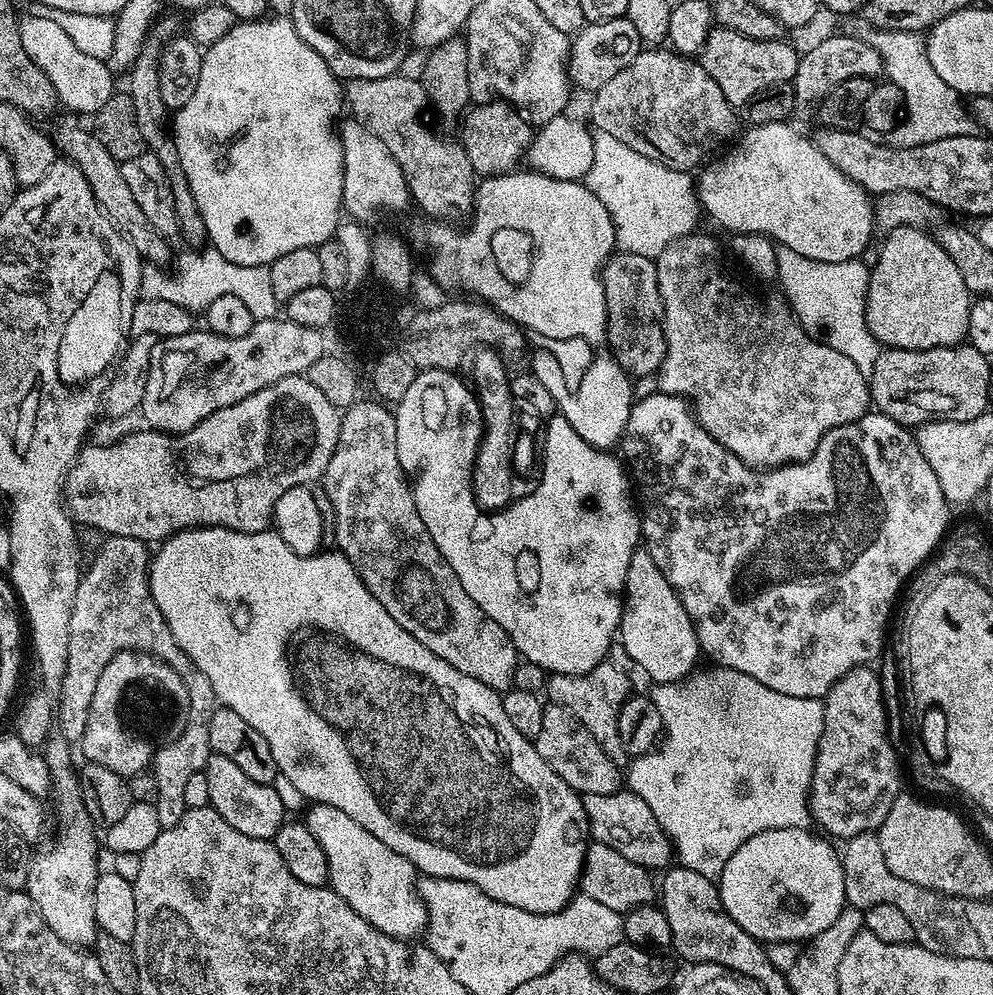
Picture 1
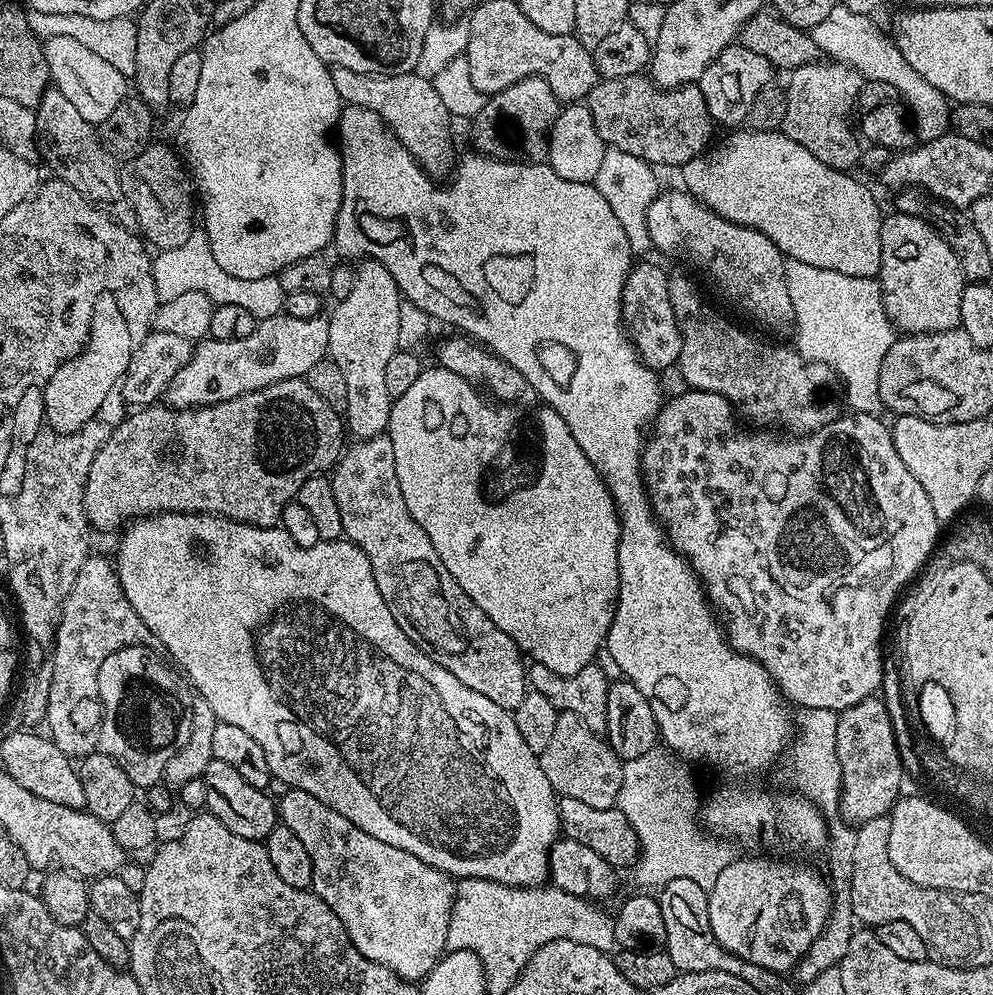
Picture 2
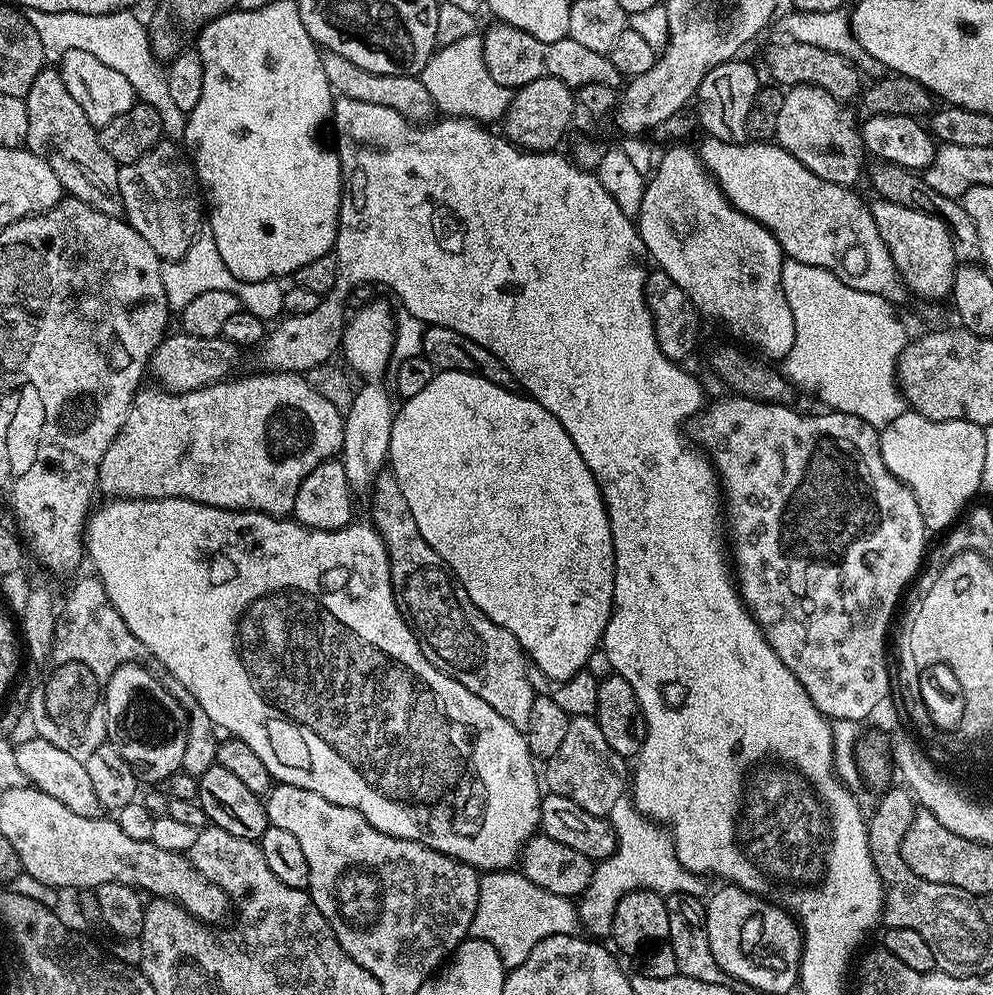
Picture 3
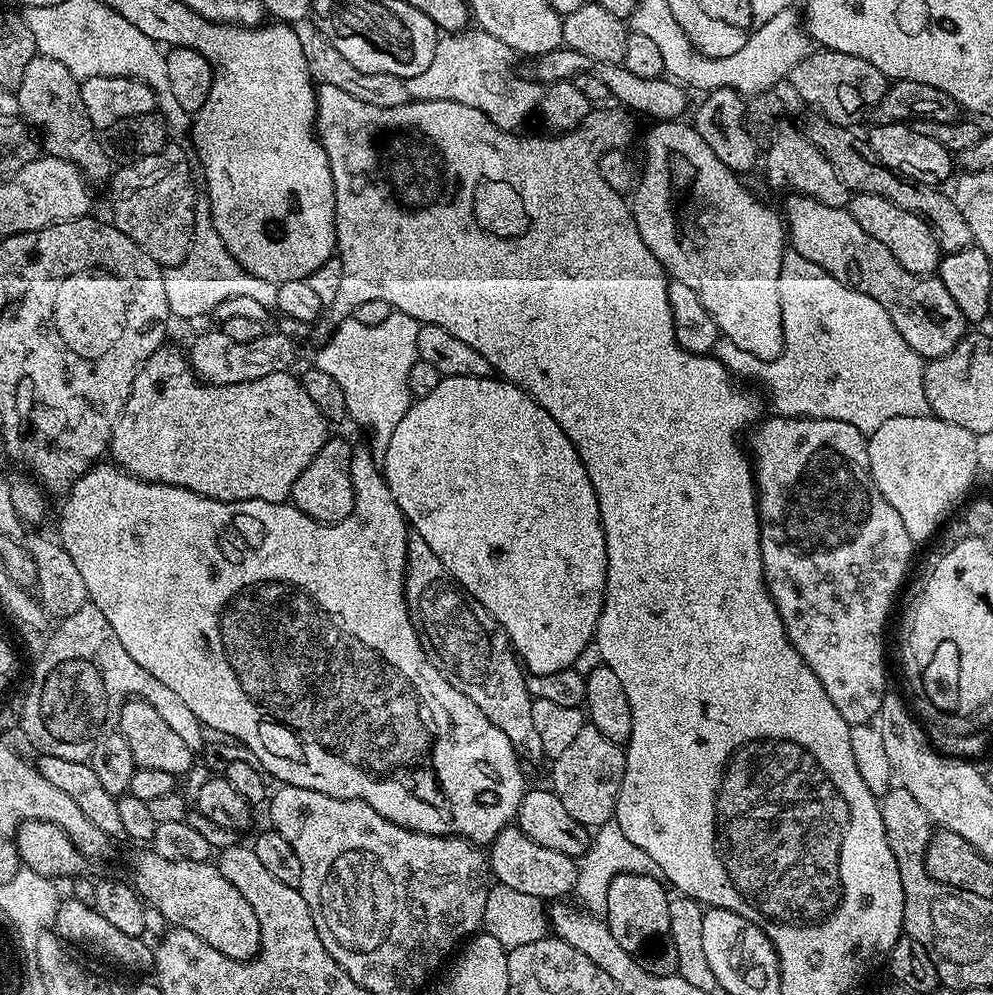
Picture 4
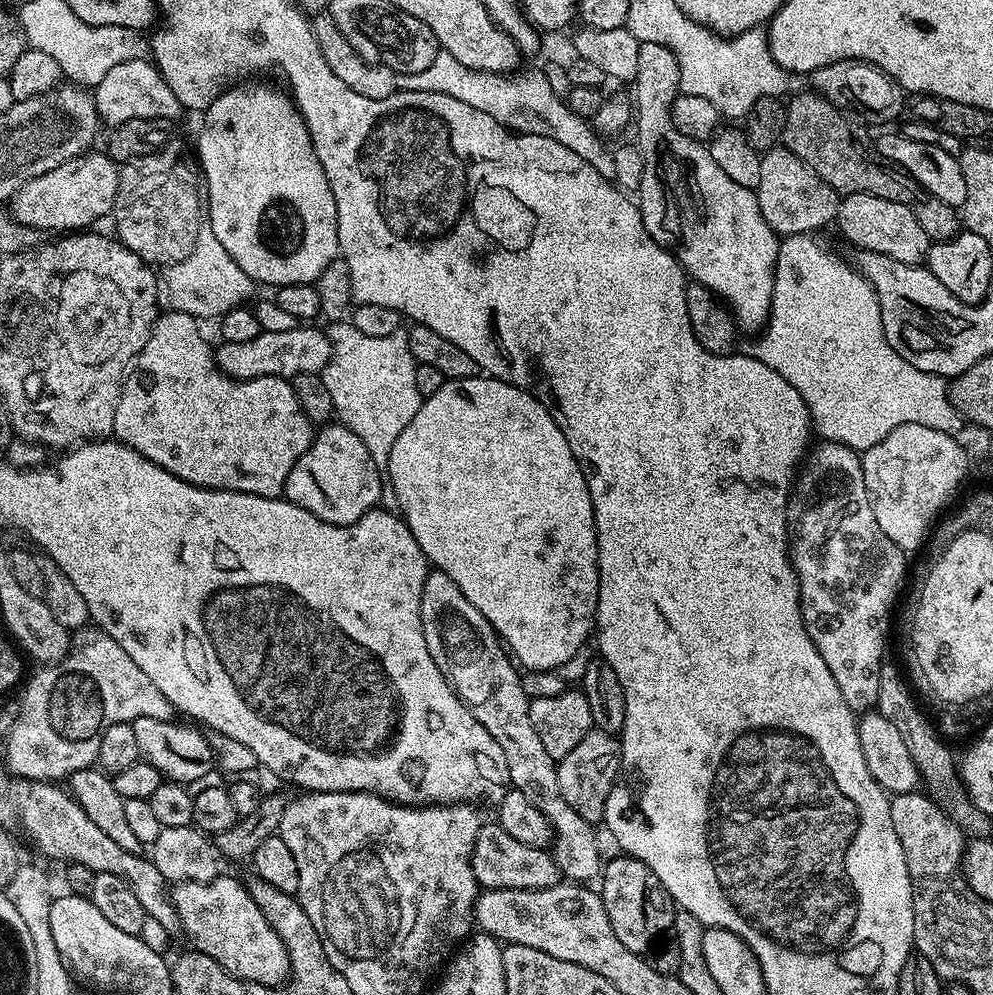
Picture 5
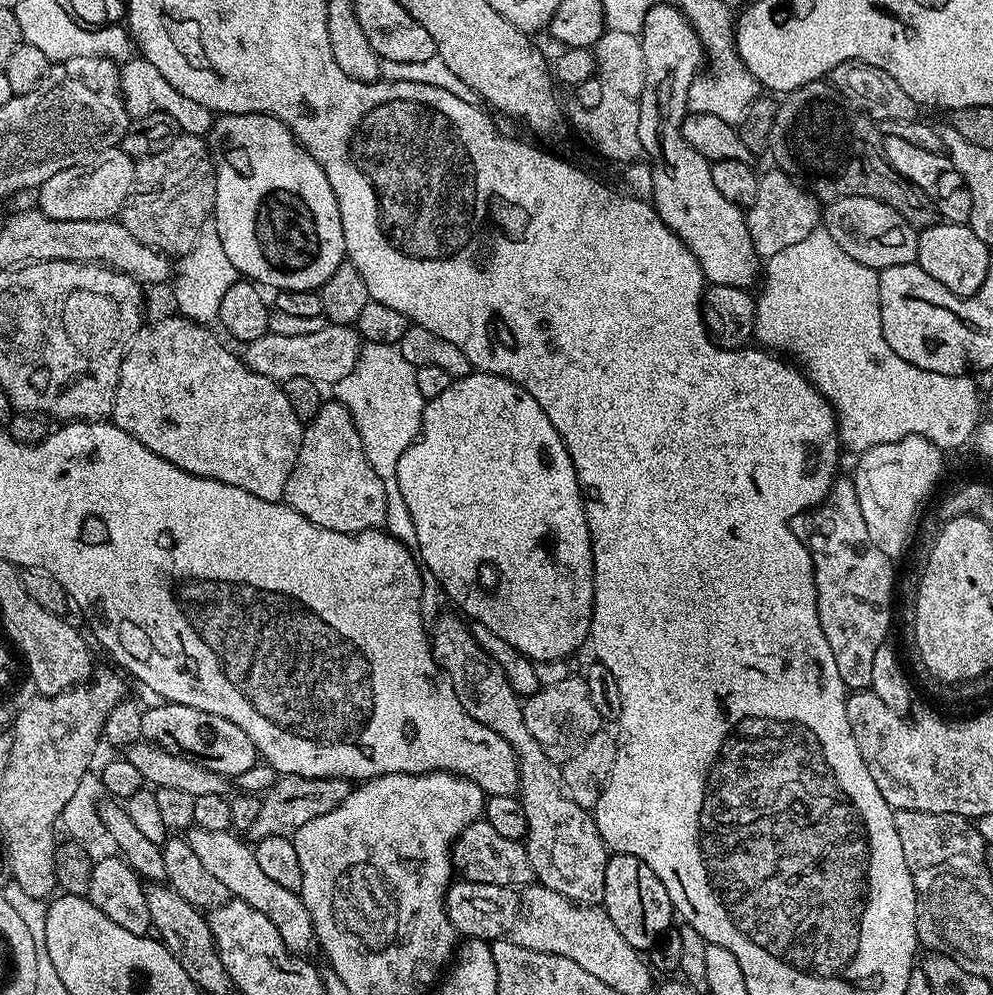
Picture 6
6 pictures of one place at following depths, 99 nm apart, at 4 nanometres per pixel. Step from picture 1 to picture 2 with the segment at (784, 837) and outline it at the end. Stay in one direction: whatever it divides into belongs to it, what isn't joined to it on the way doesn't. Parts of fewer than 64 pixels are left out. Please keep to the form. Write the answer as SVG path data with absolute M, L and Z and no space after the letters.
M734 858L718 874L718 882L708 889L710 930L721 946L743 960L788 974L807 954L812 940L819 938L832 908L832 892L814 869L787 864L784 858L772 859L776 860Z

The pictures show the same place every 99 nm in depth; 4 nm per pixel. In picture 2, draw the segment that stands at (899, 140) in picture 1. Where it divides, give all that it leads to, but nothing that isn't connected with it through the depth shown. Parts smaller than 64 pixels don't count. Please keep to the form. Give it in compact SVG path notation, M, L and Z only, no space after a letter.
M837 6L818 22L818 26L810 29L810 35L818 46L818 50L829 61L850 65L864 75L865 81L877 80L886 82L896 88L897 97L910 109L914 121L914 132L920 135L921 141L933 140L944 135L950 128L950 101L943 96L906 58L902 58L902 50L898 50L895 39L875 24L872 16L854 14L854 10Z

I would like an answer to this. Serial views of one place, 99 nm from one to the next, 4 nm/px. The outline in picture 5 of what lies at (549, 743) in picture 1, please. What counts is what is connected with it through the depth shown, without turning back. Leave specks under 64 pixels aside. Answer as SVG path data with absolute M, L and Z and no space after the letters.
M593 730L570 750L556 765L558 774L558 790L562 790L562 798L570 802L574 814L582 814L586 822L599 825L604 819L606 798L610 798L610 790L620 775L620 742L611 732Z

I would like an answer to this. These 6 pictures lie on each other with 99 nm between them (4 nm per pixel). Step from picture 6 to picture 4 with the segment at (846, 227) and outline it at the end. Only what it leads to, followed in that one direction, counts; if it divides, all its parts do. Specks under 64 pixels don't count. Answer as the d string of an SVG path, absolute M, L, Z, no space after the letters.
M865 192L855 193L846 207L858 222L858 226L862 226L862 230L866 230L874 238L878 238L878 242L882 242L886 250L890 250L890 254L894 254L894 258L898 258L898 262L902 262L906 270L932 274L939 269L942 255L940 244L932 233L932 227L922 217L915 216L910 210L902 210L902 206L886 198Z

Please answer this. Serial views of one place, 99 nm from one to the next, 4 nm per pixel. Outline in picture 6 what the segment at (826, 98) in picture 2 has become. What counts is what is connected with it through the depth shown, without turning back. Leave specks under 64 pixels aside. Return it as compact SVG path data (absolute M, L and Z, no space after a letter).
M771 171L760 176L756 202L746 212L754 250L762 258L778 254L778 250L786 250L786 246L794 246L794 242L802 242L806 234L822 224L821 201L803 183L795 184L789 173Z

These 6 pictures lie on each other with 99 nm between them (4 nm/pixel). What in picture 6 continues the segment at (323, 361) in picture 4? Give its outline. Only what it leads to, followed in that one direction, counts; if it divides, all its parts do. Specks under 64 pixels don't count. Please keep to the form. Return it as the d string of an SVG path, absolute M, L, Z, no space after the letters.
M365 343L360 349L360 357L354 366L354 370L350 370L350 374L346 374L346 378L339 380L334 385L334 399L342 406L346 406L346 410L350 412L350 418L354 418L354 426L358 430L358 434L362 438L362 446L366 450L366 462L370 462L370 466L374 470L374 474L378 474L378 478L382 478L384 489L386 490L386 518L384 519L383 527L388 533L398 542L402 542L407 548L416 548L416 531L414 530L414 518L410 518L410 509L406 506L406 501L402 499L402 490L398 490L398 458L402 458L402 454L415 442L417 436L420 435L420 423L424 417L424 405L426 401L422 398L422 394L418 390L418 381L414 379L416 369L413 368L410 362L406 362L406 358L402 358L399 347L394 344L369 344Z

